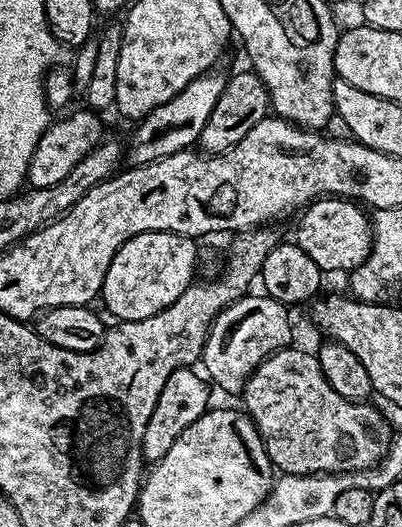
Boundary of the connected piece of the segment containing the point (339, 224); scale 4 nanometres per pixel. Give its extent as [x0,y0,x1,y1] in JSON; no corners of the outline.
[293,198,372,274]

